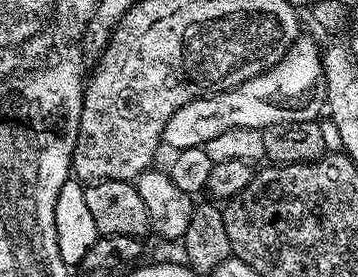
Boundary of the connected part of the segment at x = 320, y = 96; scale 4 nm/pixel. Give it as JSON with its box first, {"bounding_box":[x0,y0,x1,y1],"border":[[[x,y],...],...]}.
{"bounding_box":[162,35,326,151],"border":[[[303,35],[276,65],[261,75],[241,83],[235,89],[226,89],[223,93],[212,93],[210,97],[199,97],[196,101],[185,103],[185,107],[169,119],[162,144],[166,148],[168,145],[171,151],[197,149],[233,127],[264,130],[281,123],[314,121],[320,116],[319,112],[324,112],[326,100],[323,54],[320,46],[315,46],[307,35]]]}

